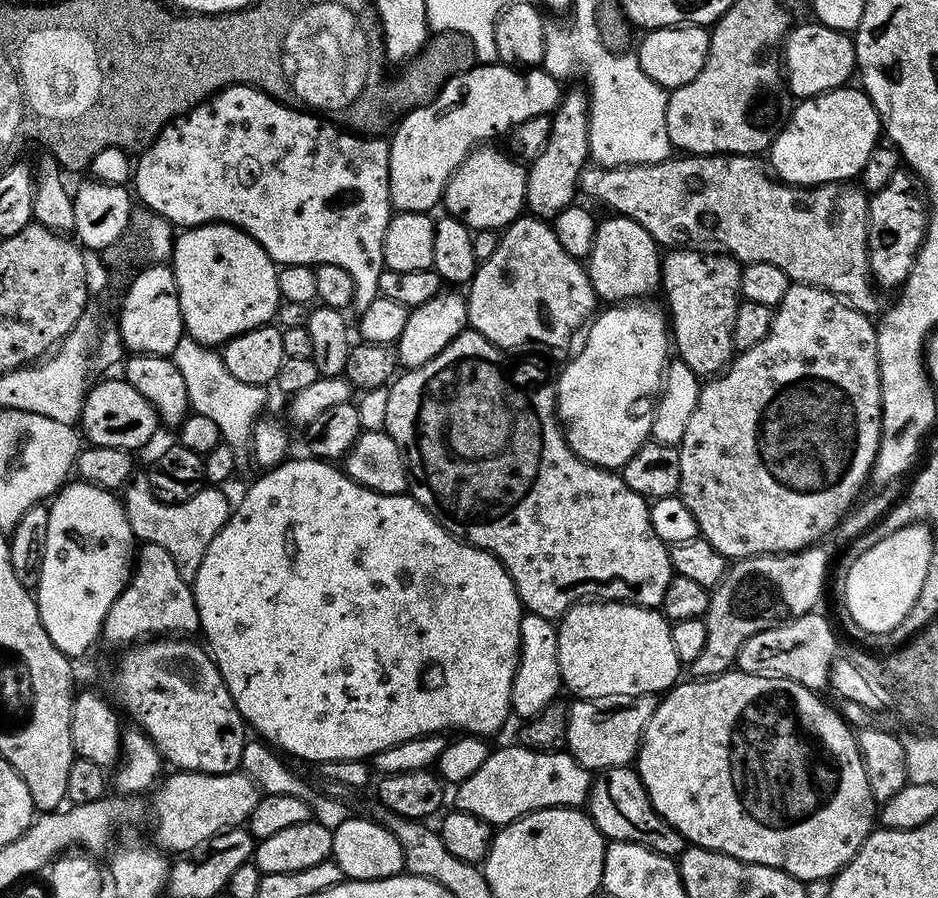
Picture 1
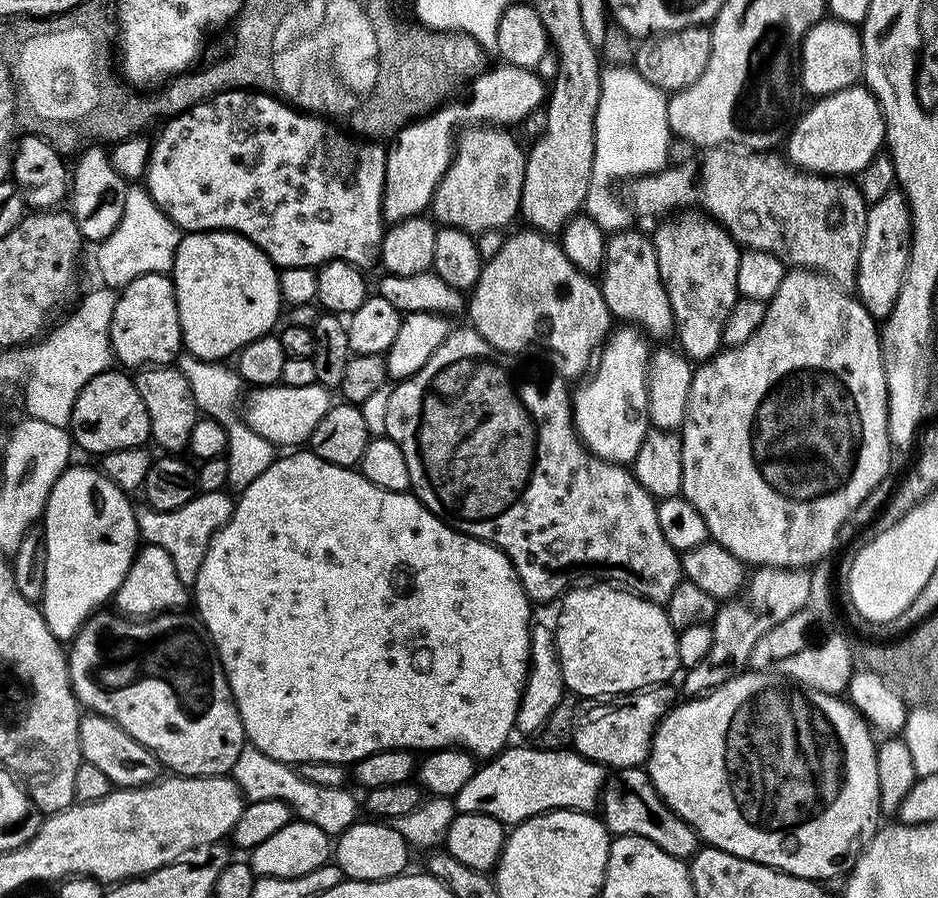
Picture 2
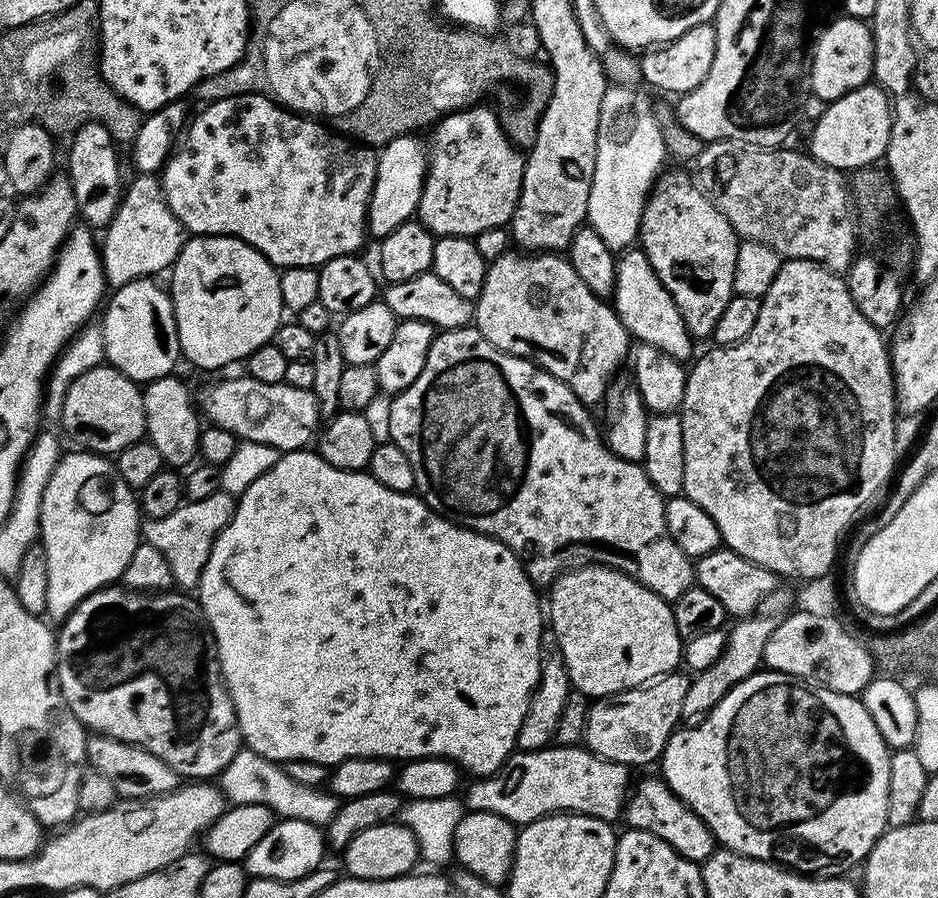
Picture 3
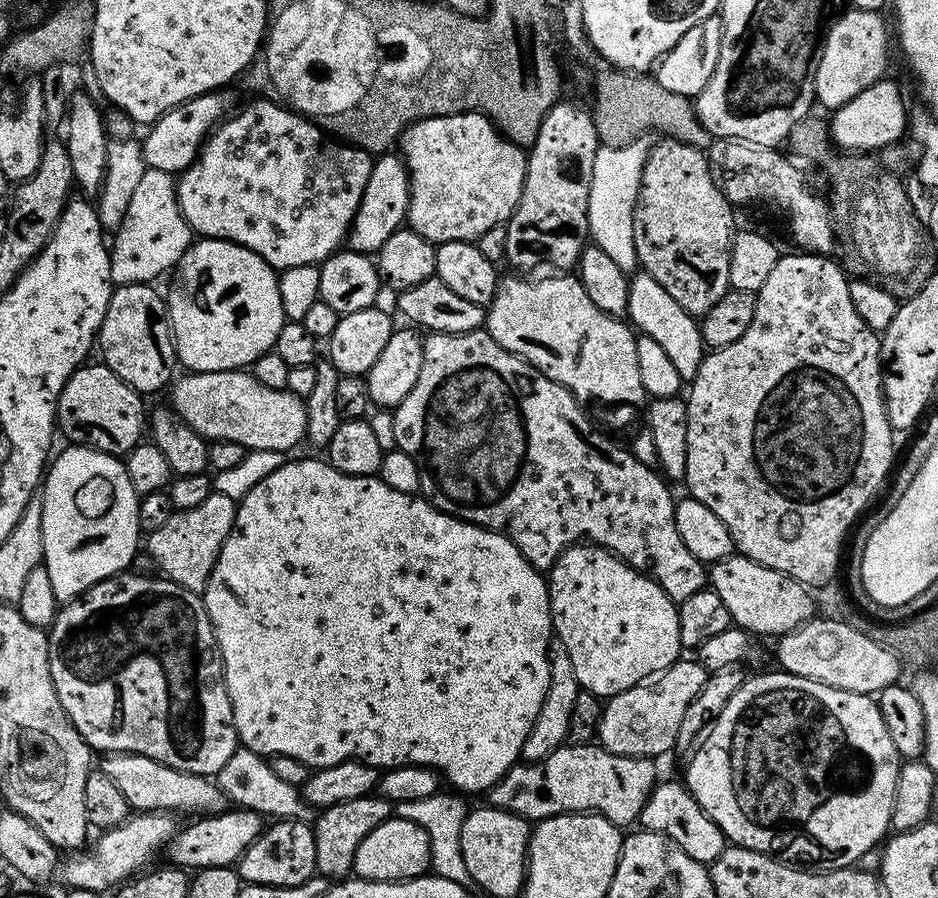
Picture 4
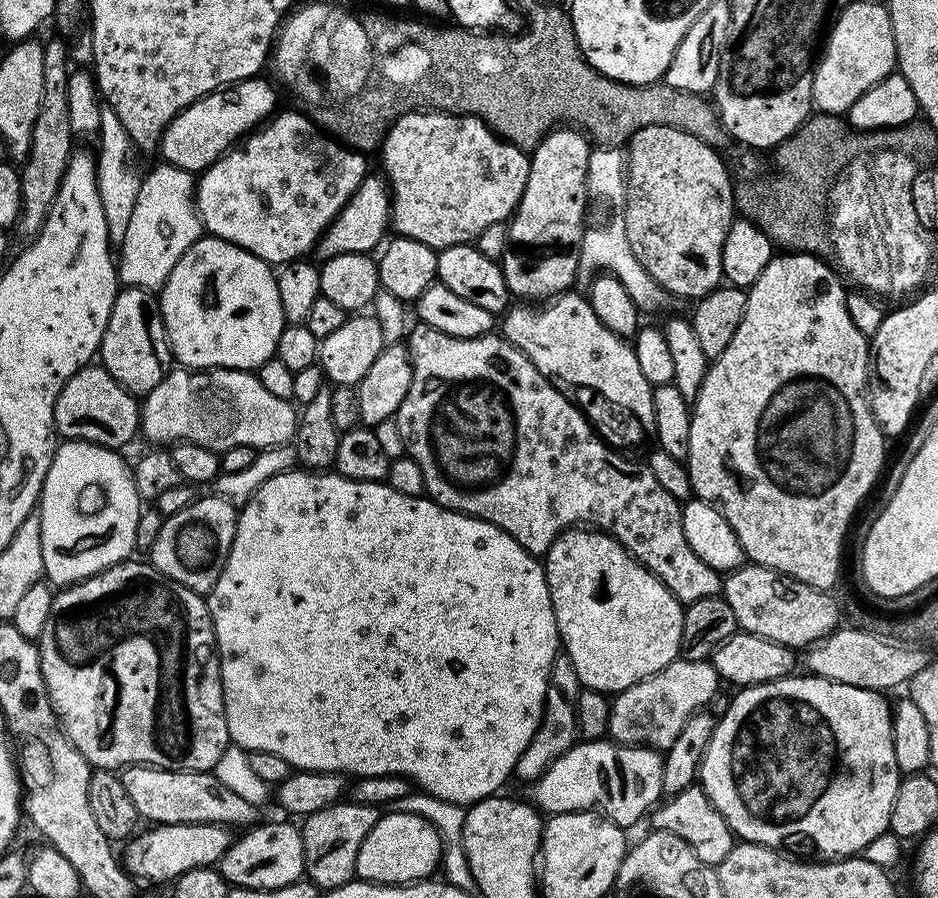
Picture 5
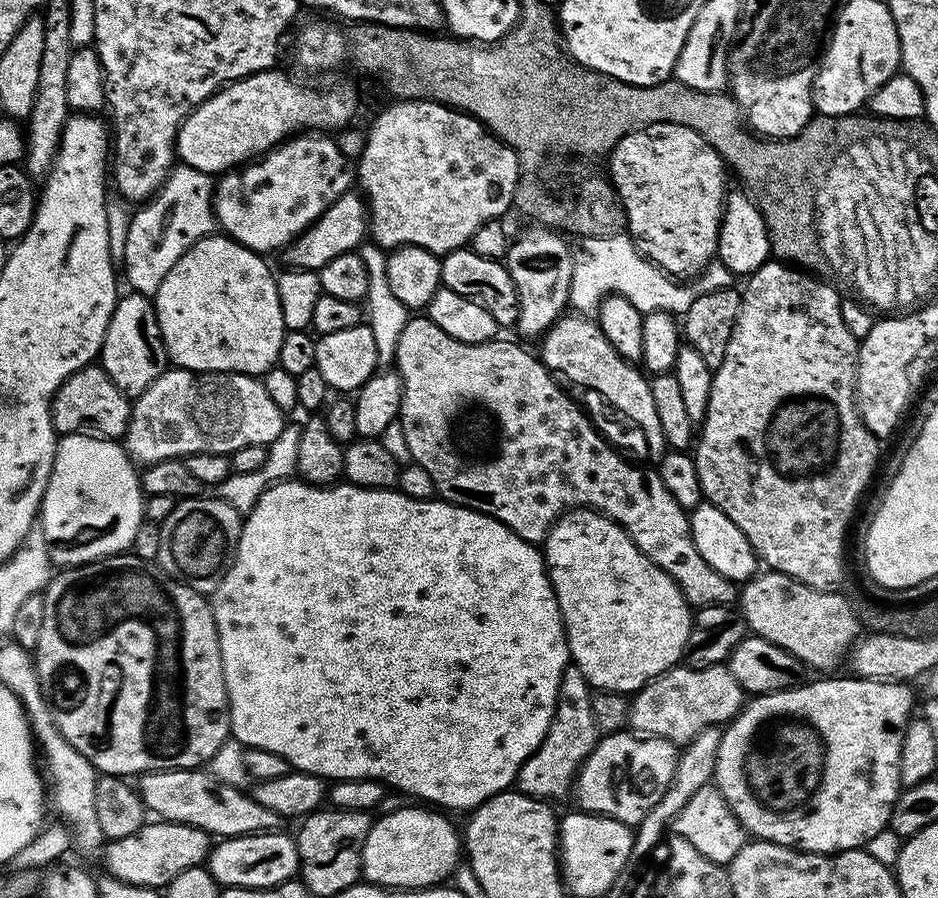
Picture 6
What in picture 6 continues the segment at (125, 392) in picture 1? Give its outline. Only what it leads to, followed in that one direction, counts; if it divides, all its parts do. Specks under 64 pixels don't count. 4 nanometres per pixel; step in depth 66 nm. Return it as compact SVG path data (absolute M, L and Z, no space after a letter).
M89 366L70 374L52 398L52 424L57 433L101 436L104 440L119 441L128 431L133 401L110 382L99 366Z

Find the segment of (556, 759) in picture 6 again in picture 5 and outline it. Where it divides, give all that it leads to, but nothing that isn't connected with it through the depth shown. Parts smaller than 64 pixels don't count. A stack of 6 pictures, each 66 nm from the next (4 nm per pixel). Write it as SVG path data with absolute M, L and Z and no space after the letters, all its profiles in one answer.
M563 654L557 655L552 667L552 678L548 682L548 697L544 703L540 725L530 746L522 750L522 758L518 758L516 763L514 776L517 781L520 779L524 780L523 782L531 782L538 779L559 756L566 754L566 750L570 750L573 744L577 743L576 711L581 691L582 685L570 658Z

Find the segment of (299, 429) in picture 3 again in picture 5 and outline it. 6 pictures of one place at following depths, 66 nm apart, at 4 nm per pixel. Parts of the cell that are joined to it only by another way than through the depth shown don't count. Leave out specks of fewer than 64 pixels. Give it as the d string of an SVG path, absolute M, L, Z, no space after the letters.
M176 366L143 397L140 432L152 446L183 442L223 454L234 446L263 450L287 445L296 434L297 419L293 401L270 394L270 390L262 386L259 375L251 371L239 368L193 370Z

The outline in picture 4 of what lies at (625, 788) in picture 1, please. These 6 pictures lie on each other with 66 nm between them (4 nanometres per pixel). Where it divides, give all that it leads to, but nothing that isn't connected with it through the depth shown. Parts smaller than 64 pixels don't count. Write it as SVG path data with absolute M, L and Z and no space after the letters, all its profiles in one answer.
M668 780L657 783L656 787L646 798L644 805L640 810L639 827L645 832L657 832L666 838L670 838L690 858L694 858L700 864L710 866L722 854L726 847L726 841L722 830L716 823L710 819L698 806L696 799L688 793L687 787L683 783Z

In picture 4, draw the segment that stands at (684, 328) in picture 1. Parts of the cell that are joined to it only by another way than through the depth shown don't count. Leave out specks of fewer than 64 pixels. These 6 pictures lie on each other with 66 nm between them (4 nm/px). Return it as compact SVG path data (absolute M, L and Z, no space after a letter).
M660 138L657 141L656 145L651 145L648 148L648 157L644 159L644 169L640 178L640 193L637 194L636 211L632 217L632 237L634 238L636 263L642 271L650 274L650 278L654 278L654 282L658 282L658 286L662 286L662 290L666 290L666 294L670 294L670 298L674 298L674 302L678 302L678 306L682 306L682 310L686 310L690 315L699 318L710 310L710 306L714 306L714 302L718 302L718 298L722 298L730 290L728 279L730 278L730 248L734 235L734 227L732 228L734 208L714 175L714 169L705 149L695 148L675 138Z

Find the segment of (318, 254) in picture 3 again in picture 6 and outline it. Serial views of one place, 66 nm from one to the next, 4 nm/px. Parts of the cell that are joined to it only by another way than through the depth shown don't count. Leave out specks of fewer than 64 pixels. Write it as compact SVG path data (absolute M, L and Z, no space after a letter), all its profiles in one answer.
M296 134L255 162L223 173L214 188L216 223L251 252L279 253L354 184L354 164L328 134Z

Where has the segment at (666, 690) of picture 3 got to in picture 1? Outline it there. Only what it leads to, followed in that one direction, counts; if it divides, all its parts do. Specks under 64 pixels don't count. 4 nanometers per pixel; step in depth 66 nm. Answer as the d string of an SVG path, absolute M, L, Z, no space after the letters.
M652 694L607 696L597 700L573 699L568 704L568 725L564 739L566 751L593 773L631 765L640 751L640 740L644 737L657 703L657 697Z

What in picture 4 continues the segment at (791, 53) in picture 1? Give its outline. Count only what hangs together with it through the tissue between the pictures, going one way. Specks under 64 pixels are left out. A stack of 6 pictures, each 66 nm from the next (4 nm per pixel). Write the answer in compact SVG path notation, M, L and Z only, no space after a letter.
M852 8L845 16L839 16L837 15L831 21L823 37L818 59L814 64L816 100L824 103L828 110L842 107L846 102L850 102L850 98L862 94L866 86L878 82L885 75L884 67L888 64L888 30L884 26L883 15L880 12L867 12L861 8Z

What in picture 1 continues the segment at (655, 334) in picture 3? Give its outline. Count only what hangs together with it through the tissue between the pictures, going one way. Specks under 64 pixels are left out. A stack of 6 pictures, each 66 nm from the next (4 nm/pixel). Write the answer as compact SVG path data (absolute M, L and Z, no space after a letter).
M615 214L605 215L605 220L601 219L596 226L594 234L594 246L590 250L586 267L588 269L588 277L594 286L597 297L604 302L632 302L637 298L648 298L652 291L661 287L660 274L662 271L662 248L657 244L655 238L646 230L642 230L642 226L638 226L638 222L634 222L625 216L617 216Z

